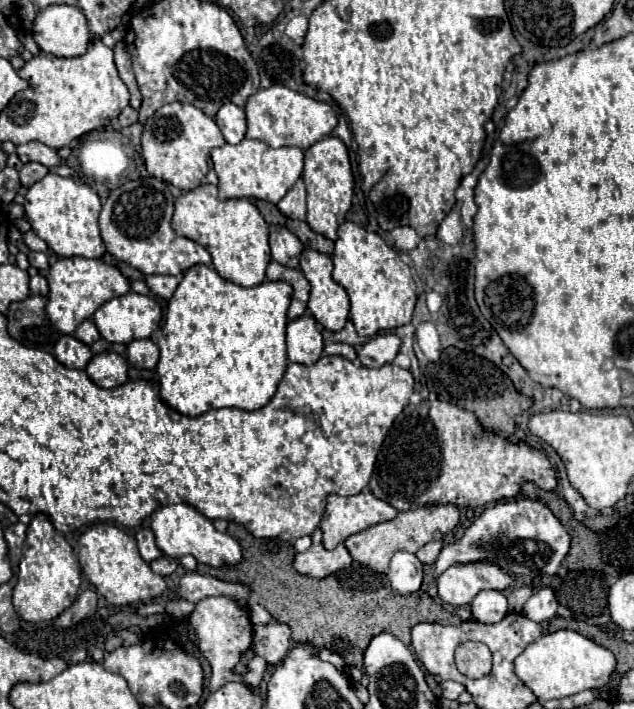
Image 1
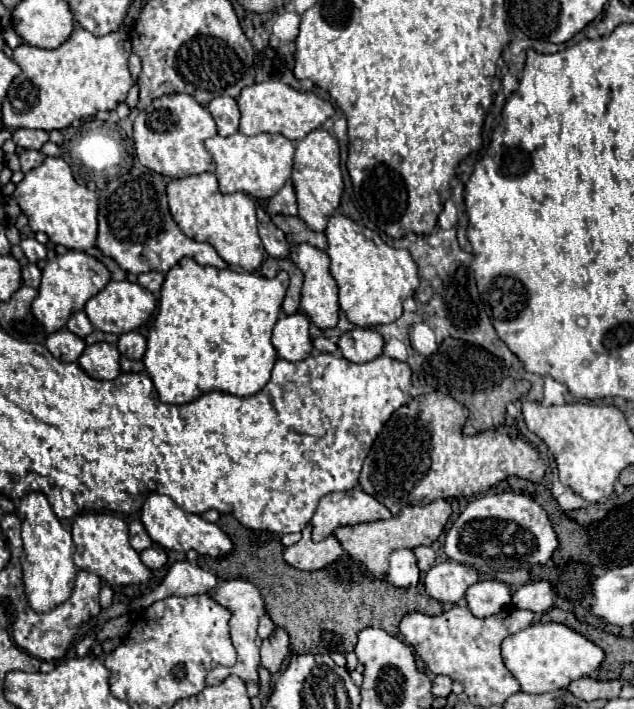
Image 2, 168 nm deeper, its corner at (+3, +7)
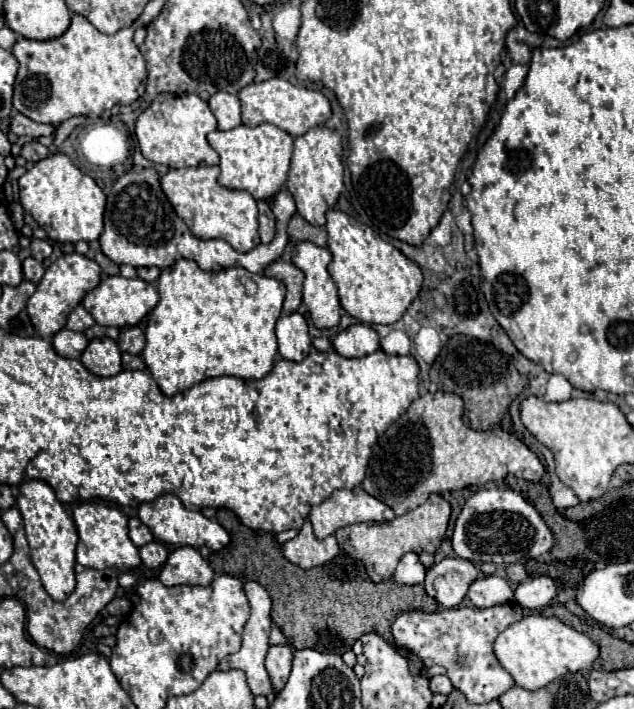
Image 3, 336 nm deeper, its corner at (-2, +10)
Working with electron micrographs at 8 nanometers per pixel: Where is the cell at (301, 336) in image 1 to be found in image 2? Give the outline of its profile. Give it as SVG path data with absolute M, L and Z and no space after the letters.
M301 312L281 316L273 328L273 346L279 358L285 358L289 362L305 360L313 350L307 316Z

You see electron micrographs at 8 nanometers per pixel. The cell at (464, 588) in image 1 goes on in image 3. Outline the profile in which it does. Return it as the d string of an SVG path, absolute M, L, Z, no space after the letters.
M448 557L432 565L426 571L424 589L444 607L458 607L466 597L472 581L478 579L478 571L470 561L460 557Z

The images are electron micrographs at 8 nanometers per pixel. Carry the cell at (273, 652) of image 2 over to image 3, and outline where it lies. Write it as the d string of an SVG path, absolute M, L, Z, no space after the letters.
M270 645L268 655L266 655L266 671L272 679L274 691L280 691L290 675L290 665L292 665L292 653L294 649L286 645Z

